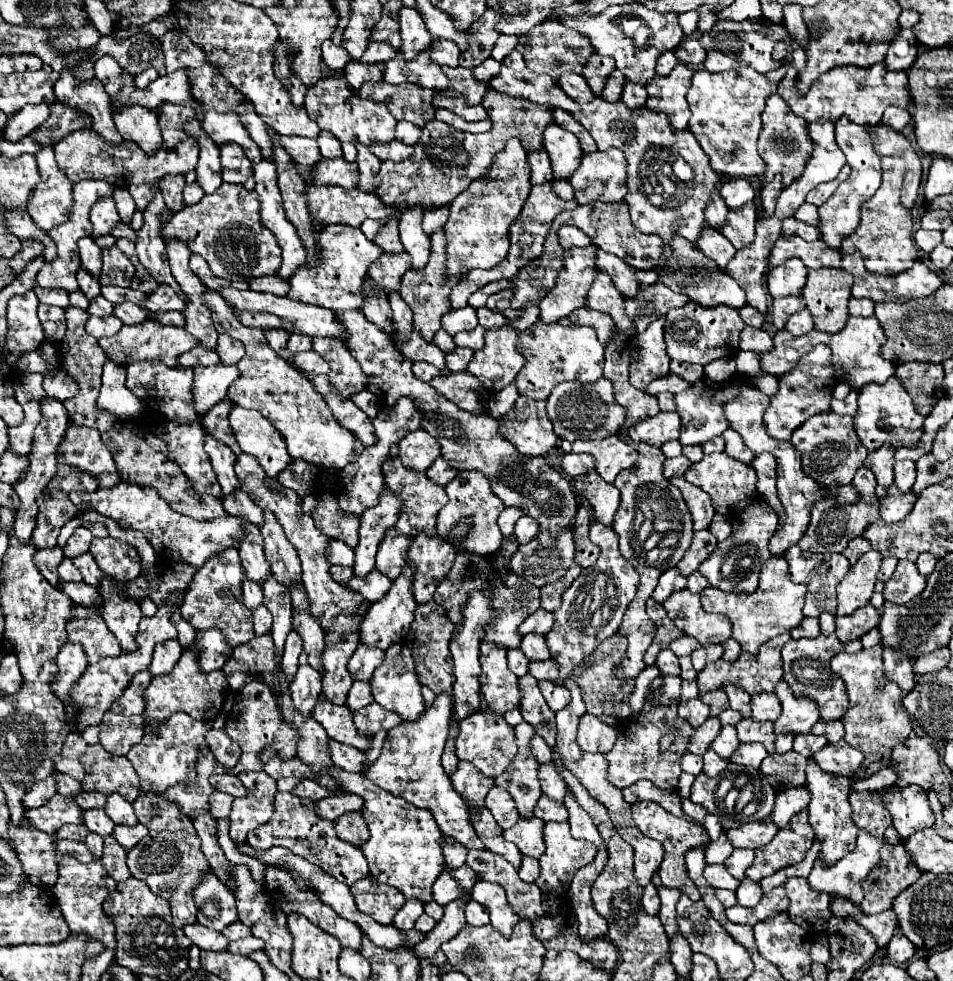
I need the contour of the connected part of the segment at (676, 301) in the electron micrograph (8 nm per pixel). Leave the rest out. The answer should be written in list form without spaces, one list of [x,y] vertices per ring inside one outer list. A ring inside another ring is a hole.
[[[660,280],[652,286],[642,286],[636,298],[624,300],[624,312],[634,322],[638,332],[644,332],[648,324],[652,324],[656,318],[666,316],[670,308],[680,308],[688,302],[688,296],[672,292],[668,286],[664,286]]]

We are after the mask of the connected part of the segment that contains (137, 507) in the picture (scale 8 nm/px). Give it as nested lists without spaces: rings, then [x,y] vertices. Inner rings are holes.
[[[116,484],[116,488],[98,488],[92,492],[92,496],[80,496],[80,492],[72,492],[70,500],[78,506],[84,508],[84,512],[98,512],[102,516],[114,518],[122,528],[126,530],[140,530],[152,548],[156,550],[158,556],[180,562],[178,556],[182,556],[182,562],[192,564],[200,568],[208,558],[214,554],[220,554],[224,548],[238,548],[240,540],[244,538],[244,524],[236,516],[224,516],[224,518],[214,518],[214,520],[194,520],[188,516],[182,516],[174,512],[166,500],[148,486],[138,486],[138,484]]]

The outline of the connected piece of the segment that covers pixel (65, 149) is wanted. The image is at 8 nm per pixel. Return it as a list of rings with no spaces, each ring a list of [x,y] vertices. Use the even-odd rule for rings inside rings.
[[[164,104],[164,116],[160,118],[160,130],[164,144],[154,156],[146,156],[140,152],[138,144],[134,142],[122,142],[122,144],[108,144],[100,136],[96,136],[94,130],[78,130],[60,140],[54,146],[56,162],[66,172],[70,182],[80,182],[86,178],[92,180],[106,180],[114,186],[130,186],[130,184],[142,184],[142,182],[158,182],[166,174],[188,174],[198,164],[198,152],[200,146],[192,136],[184,132],[184,124],[188,120],[202,120],[202,112],[192,112],[192,108],[180,108],[180,104]]]

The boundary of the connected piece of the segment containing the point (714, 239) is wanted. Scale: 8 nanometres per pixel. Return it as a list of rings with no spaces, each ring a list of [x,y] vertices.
[[[704,222],[704,232],[700,232],[700,240],[696,242],[696,246],[700,246],[700,250],[708,258],[712,258],[720,266],[720,270],[724,270],[724,266],[728,264],[728,260],[732,260],[736,252],[726,236],[716,232],[714,228],[708,228],[708,222]]]

